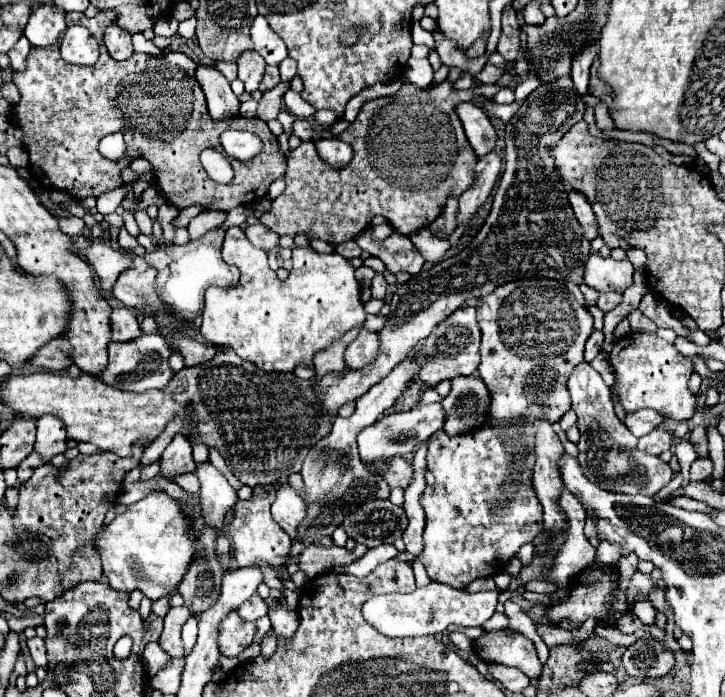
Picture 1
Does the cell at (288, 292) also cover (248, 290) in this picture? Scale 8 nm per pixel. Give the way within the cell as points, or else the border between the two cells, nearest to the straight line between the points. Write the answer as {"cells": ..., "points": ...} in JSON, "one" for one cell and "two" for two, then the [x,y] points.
{"cells":"one","points":[[268,293]]}

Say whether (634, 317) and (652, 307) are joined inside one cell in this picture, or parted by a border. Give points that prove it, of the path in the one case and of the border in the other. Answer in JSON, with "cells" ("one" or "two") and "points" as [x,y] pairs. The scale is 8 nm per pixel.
{"cells":"two","points":[[639,308],[643,312],[643,315],[646,315],[649,319],[651,319],[651,321],[654,321],[657,324],[658,328]]}

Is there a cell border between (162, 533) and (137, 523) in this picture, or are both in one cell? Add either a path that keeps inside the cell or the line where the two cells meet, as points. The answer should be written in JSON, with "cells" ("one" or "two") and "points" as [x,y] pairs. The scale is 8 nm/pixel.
{"cells":"one","points":[[150,531]]}

